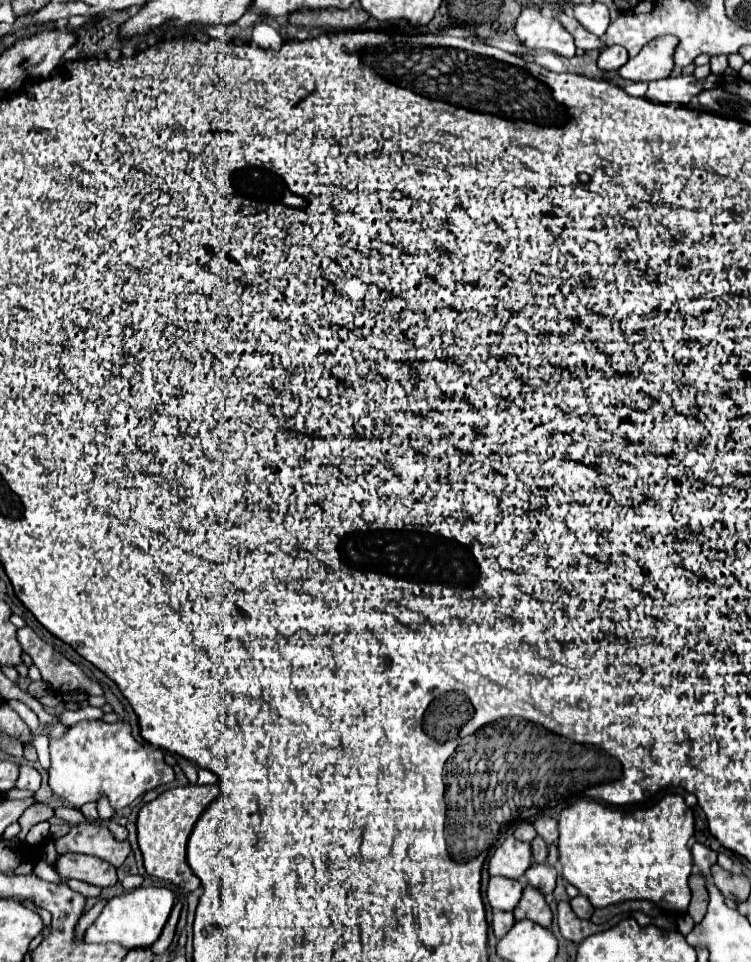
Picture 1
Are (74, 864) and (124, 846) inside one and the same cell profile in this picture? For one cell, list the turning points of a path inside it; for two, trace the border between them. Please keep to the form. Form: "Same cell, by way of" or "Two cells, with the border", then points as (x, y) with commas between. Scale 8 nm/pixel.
Two cells, with the border (59, 856), (66, 855), (66, 853), (93, 855), (108, 861), (108, 863), (117, 868)

